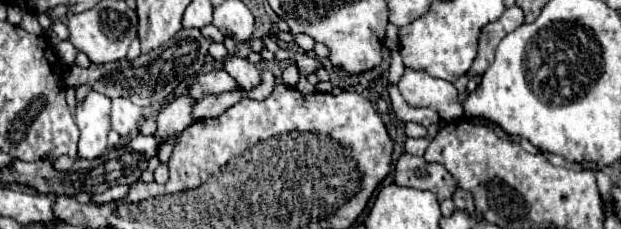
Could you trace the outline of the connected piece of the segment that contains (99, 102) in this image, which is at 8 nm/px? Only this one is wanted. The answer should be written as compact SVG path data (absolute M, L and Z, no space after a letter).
M89 92L83 102L77 104L77 126L81 132L79 138L79 158L99 158L107 148L107 134L111 130L109 122L111 100L105 94Z

